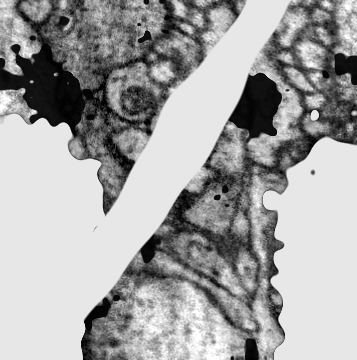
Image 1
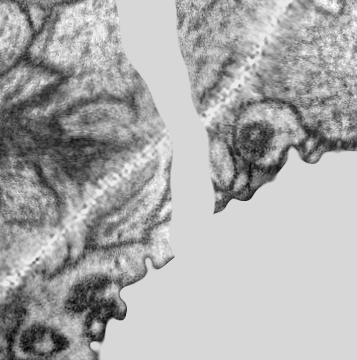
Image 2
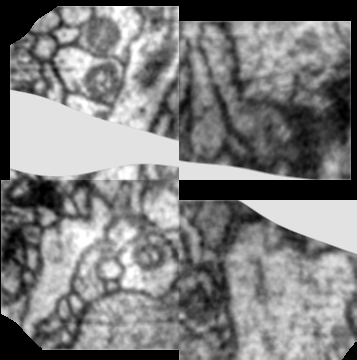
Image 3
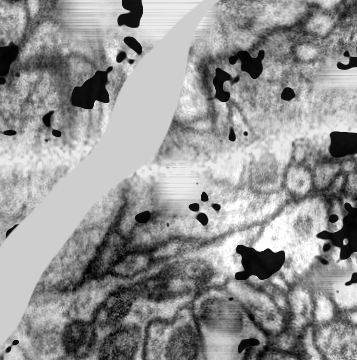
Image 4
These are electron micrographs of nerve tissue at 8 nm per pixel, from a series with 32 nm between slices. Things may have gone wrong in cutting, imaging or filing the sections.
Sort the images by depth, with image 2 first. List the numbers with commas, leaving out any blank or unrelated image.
2, 3, 1, 4

